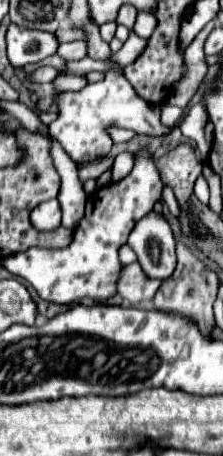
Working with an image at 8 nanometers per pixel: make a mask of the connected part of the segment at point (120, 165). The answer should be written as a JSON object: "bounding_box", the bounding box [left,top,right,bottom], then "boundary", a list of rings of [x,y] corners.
{"bounding_box":[111,153,133,181],"boundary":[[[119,153],[115,157],[115,163],[113,163],[113,169],[111,169],[111,181],[117,181],[117,179],[125,179],[133,169],[133,159],[131,159],[131,153]]]}

